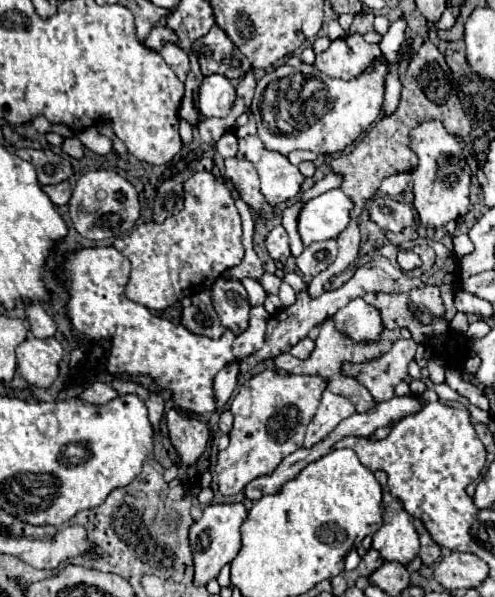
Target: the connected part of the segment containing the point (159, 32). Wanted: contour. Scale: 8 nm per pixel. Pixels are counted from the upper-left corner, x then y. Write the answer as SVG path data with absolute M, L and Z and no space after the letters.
M153 27L149 37L145 39L145 45L149 49L153 49L153 51L161 51L161 45L171 43L171 41L177 41L177 37L175 37L175 33L171 29L167 29L167 27Z

